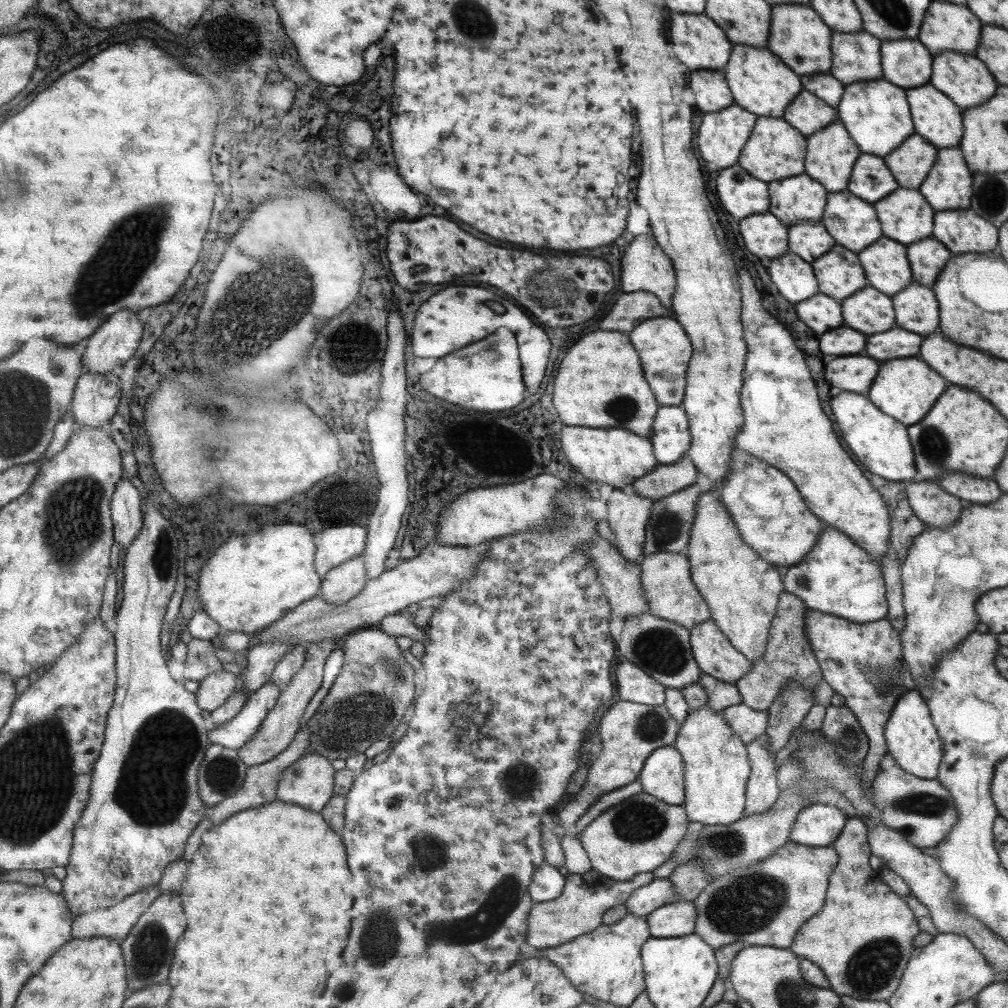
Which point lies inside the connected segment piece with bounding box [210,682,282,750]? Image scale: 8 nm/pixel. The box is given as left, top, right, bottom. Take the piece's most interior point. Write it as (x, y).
(233, 734)

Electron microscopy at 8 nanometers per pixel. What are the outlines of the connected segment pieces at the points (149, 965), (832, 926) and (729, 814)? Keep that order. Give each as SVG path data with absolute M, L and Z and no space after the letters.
M175 892L160 894L146 909L141 920L133 926L132 932L122 940L123 954L127 964L126 982L129 984L129 992L142 990L166 980L172 960L174 960L176 942L184 934L186 920L188 920L182 910L180 898L180 894Z
M858 816L850 818L840 836L832 844L839 854L839 864L829 878L827 901L822 914L809 918L801 926L796 940L789 950L800 959L812 961L821 967L830 983L830 990L840 996L850 996L858 1000L888 1001L901 985L906 964L913 954L913 938L921 933L913 909L901 895L894 892L881 877L880 871L870 867L868 859L872 855L869 845L869 828Z
M708 705L689 709L674 746L680 751L685 763L685 811L689 822L696 821L704 826L729 825L744 817L746 789L752 773L752 763L749 761L748 745L729 725L724 714Z

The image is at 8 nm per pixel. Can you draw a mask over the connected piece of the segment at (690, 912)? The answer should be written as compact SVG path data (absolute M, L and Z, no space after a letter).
M680 900L653 910L645 919L654 938L686 936L695 932L697 907L693 901Z

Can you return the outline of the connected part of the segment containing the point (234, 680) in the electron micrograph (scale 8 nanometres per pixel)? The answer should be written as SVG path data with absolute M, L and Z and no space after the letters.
M224 669L209 674L199 683L200 686L195 692L198 706L210 713L220 709L238 690L238 676Z

